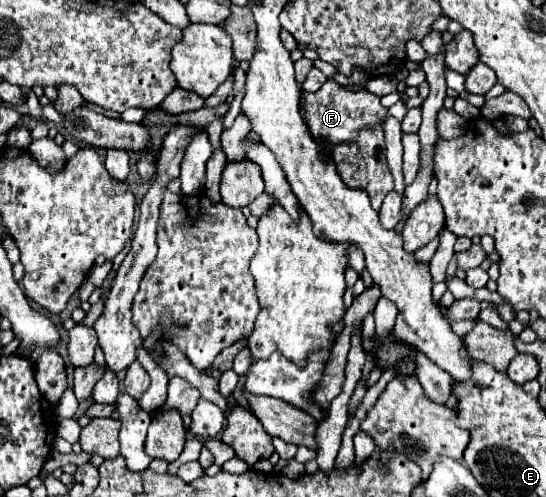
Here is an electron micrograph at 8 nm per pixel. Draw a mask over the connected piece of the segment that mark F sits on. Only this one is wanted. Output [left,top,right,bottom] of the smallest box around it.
[302,79,388,153]

